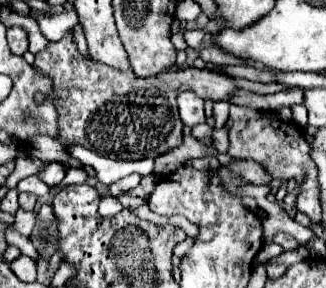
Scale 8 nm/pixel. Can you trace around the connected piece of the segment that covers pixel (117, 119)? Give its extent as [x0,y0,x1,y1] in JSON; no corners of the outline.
[33,30,237,160]

